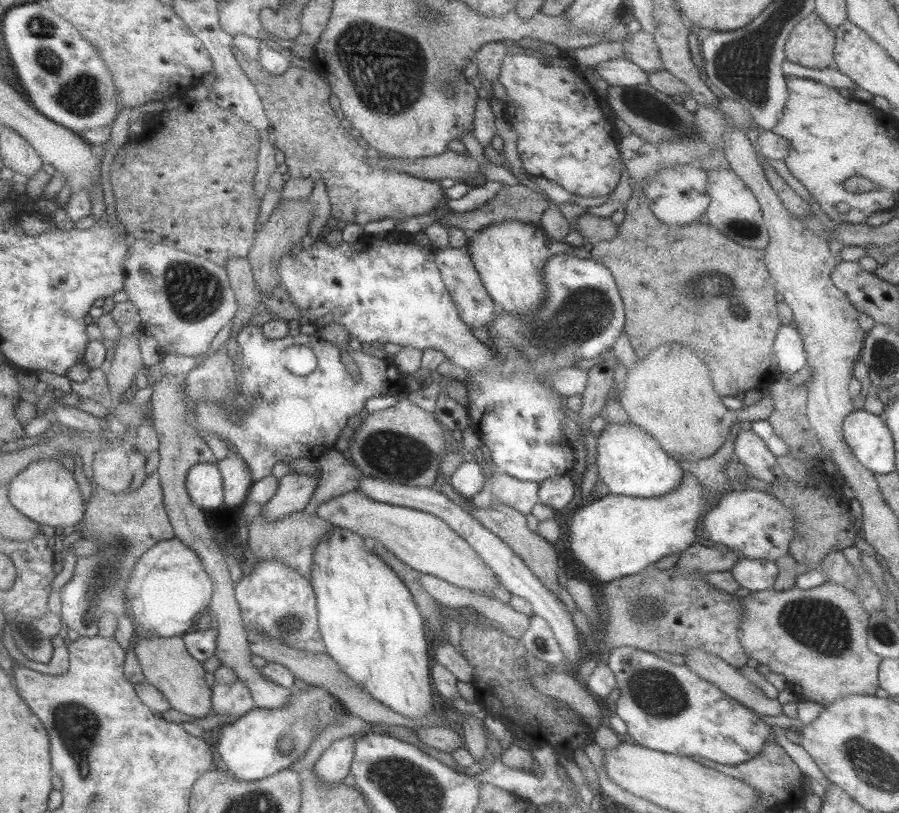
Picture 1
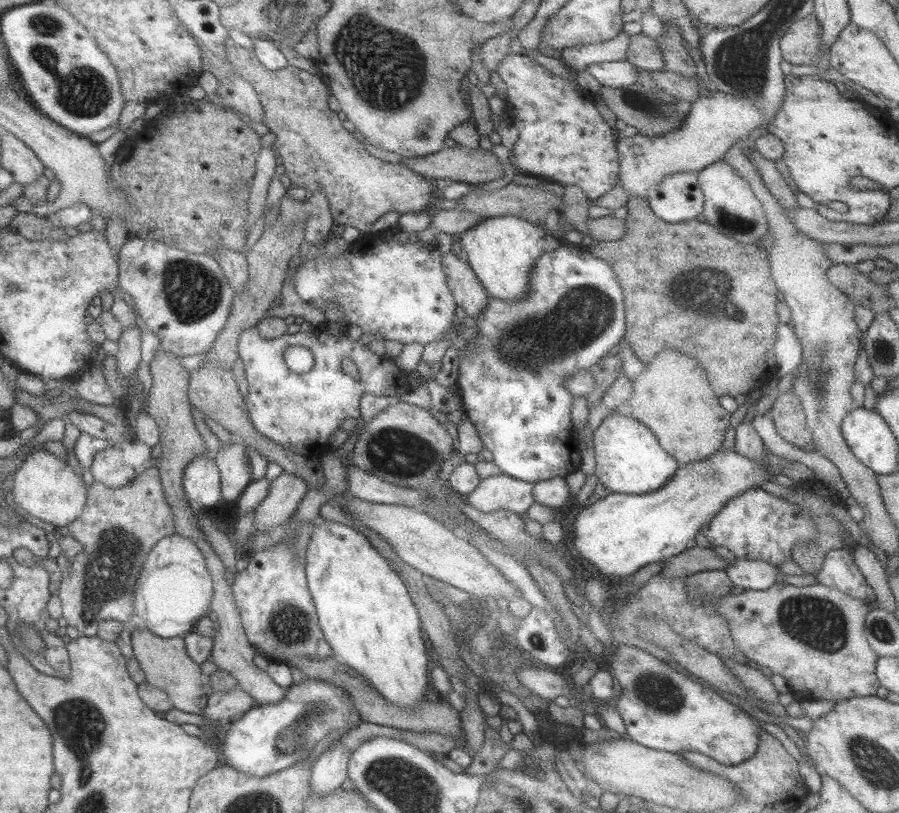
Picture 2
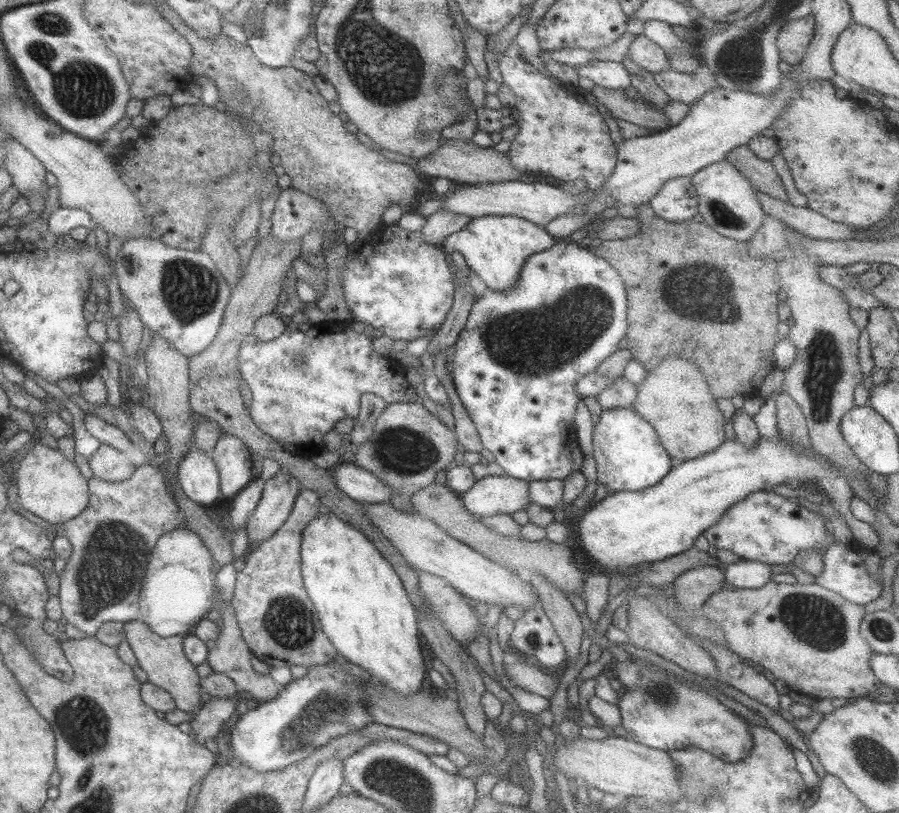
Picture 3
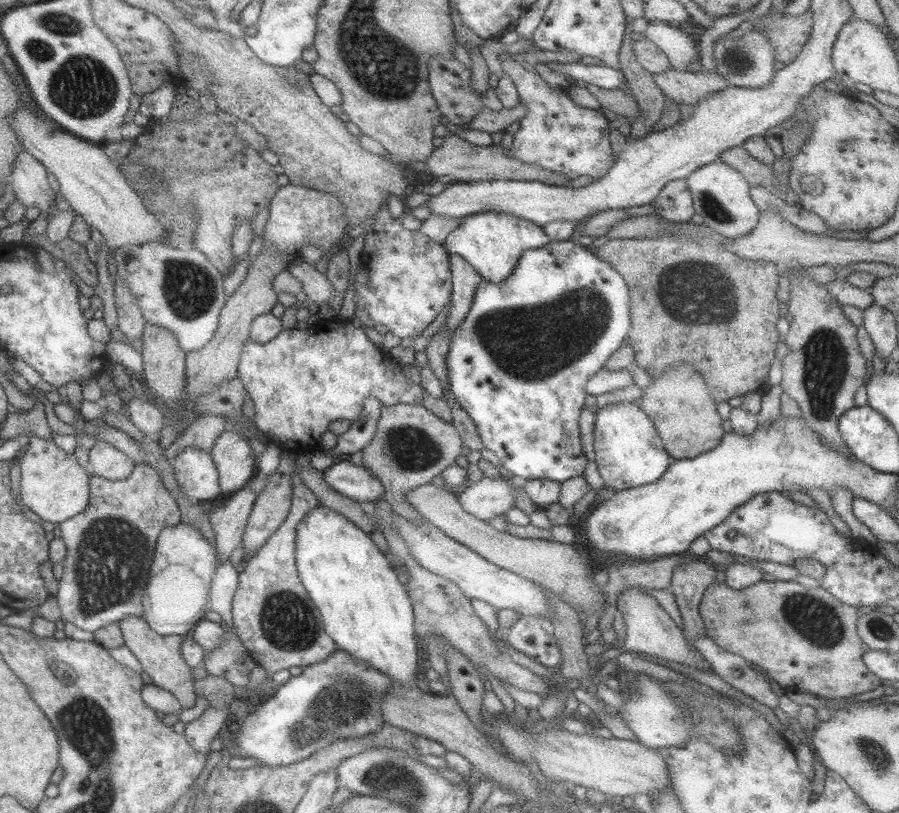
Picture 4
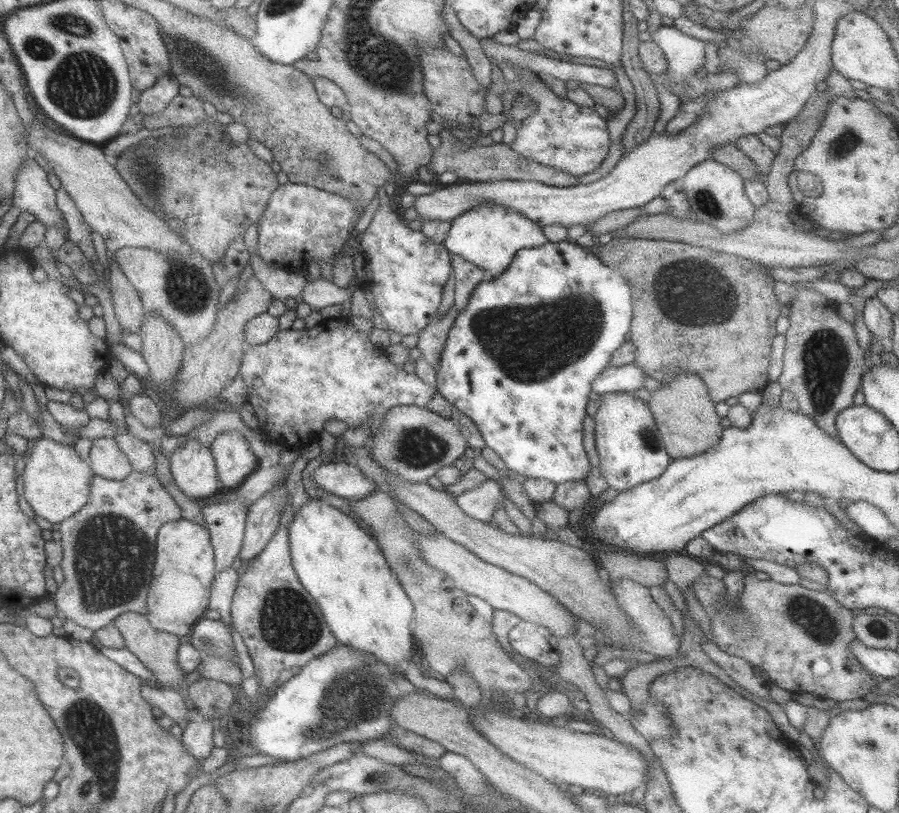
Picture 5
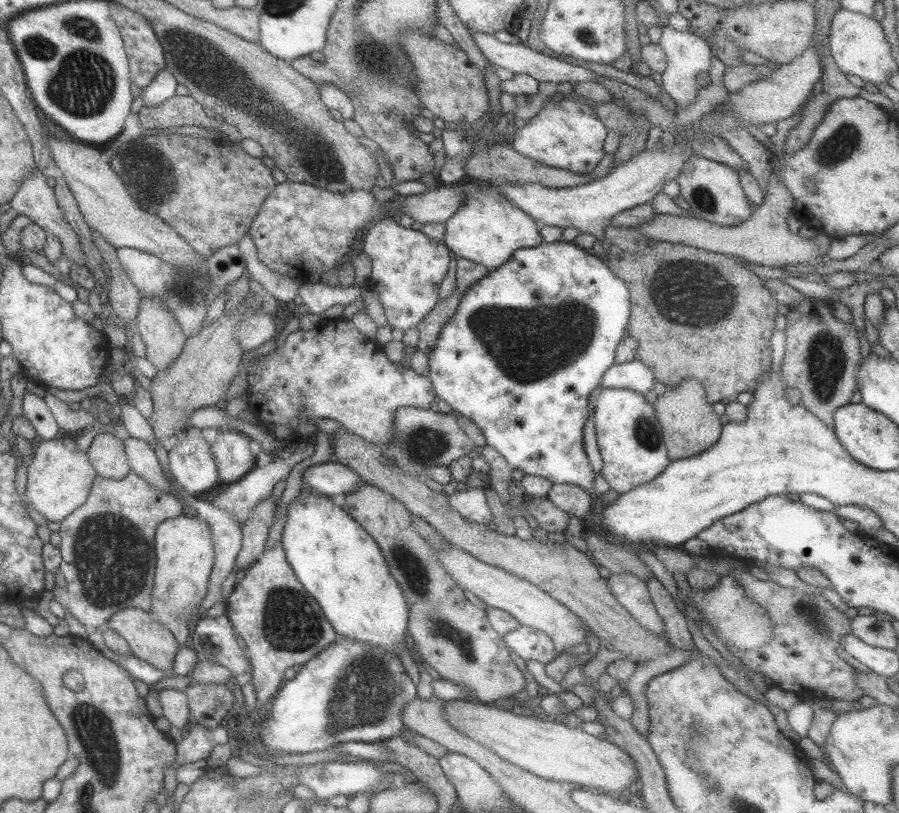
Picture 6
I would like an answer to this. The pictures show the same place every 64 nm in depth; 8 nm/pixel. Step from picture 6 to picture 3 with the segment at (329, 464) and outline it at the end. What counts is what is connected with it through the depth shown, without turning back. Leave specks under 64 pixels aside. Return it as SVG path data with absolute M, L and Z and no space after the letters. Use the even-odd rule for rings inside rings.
M343 463L335 465L330 480L351 500L363 503L389 501L391 491L374 474L360 466Z

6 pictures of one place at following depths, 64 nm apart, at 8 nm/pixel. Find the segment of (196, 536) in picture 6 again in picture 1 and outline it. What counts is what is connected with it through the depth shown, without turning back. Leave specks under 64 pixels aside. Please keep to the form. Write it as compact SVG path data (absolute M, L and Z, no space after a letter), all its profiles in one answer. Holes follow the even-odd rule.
M175 537L160 540L145 551L137 559L137 564L133 565L131 579L125 585L127 613L134 621L137 630L162 638L182 637L190 632L194 628L199 614L208 609L211 595L212 584L203 570L200 558L187 544L183 544Z

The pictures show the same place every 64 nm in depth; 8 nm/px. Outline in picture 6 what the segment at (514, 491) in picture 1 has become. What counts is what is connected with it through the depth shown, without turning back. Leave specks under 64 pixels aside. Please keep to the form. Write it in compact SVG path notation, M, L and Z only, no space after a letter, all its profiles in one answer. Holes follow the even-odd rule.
M471 487L465 491L457 491L446 499L463 519L487 525L491 521L490 508L485 498L484 487Z

